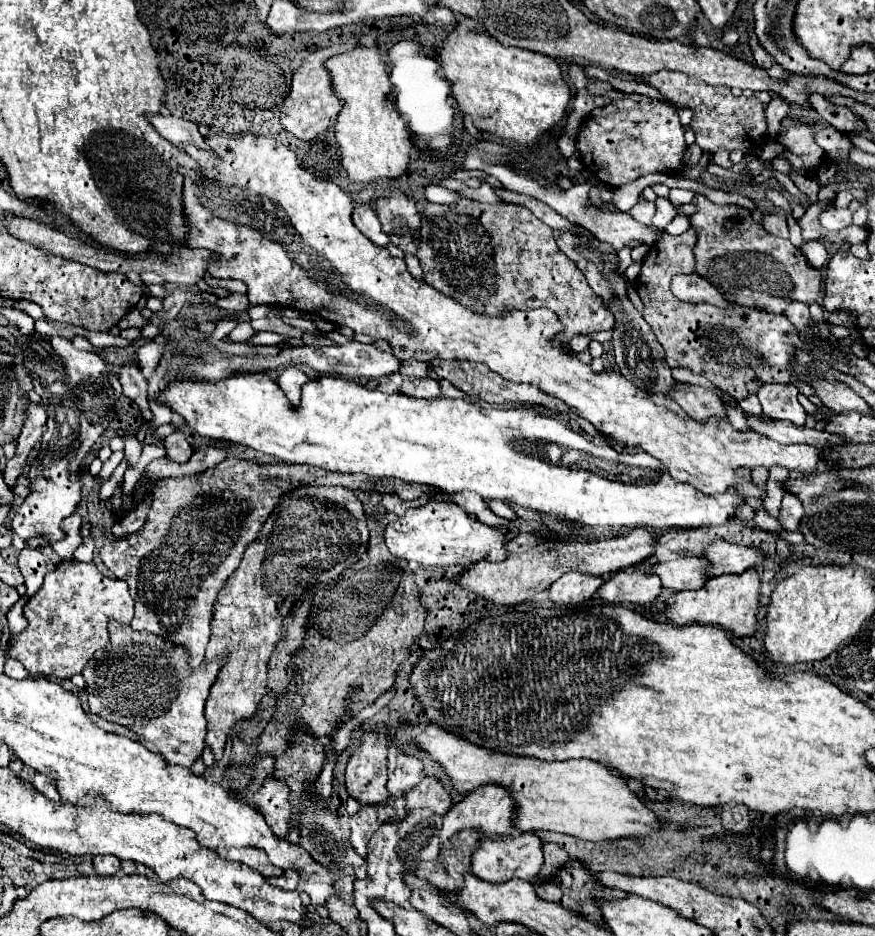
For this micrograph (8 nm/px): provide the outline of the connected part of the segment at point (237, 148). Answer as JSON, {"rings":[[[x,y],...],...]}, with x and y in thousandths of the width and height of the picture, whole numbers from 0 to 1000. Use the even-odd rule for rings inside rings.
{"rings":[[[241,144],[234,149],[239,159],[230,161],[230,168],[227,168],[227,176],[230,176],[230,183],[209,183],[214,189],[211,189],[211,198],[209,198],[209,221],[211,221],[211,230],[216,234],[216,243],[218,243],[218,249],[216,249],[216,255],[214,255],[214,264],[234,264],[234,266],[241,266],[241,268],[248,268],[253,272],[253,277],[248,281],[241,281],[239,283],[239,292],[243,296],[262,296],[262,298],[275,298],[278,302],[282,302],[282,317],[285,317],[285,328],[294,328],[294,326],[321,326],[321,328],[335,328],[335,330],[342,330],[342,332],[349,332],[349,334],[355,334],[355,337],[367,337],[369,341],[378,343],[378,345],[385,345],[385,347],[394,347],[394,349],[401,349],[406,356],[417,356],[417,358],[424,358],[429,362],[442,362],[447,369],[449,369],[449,379],[465,386],[465,384],[477,384],[477,386],[495,386],[495,384],[531,384],[531,386],[547,386],[547,388],[554,388],[561,396],[570,399],[575,405],[582,405],[582,407],[591,407],[591,409],[605,409],[605,411],[611,411],[614,416],[618,416],[621,420],[630,422],[630,424],[637,424],[641,426],[646,433],[650,433],[653,437],[657,437],[664,446],[669,446],[673,452],[680,454],[680,458],[685,458],[691,467],[701,469],[701,473],[710,475],[710,478],[733,478],[735,482],[739,482],[742,486],[746,486],[749,490],[753,490],[767,505],[769,512],[778,514],[778,516],[787,516],[792,518],[794,522],[799,522],[801,527],[806,529],[817,529],[817,527],[831,527],[831,522],[840,522],[847,531],[851,533],[874,533],[877,531],[877,525],[870,522],[861,510],[847,510],[842,507],[842,501],[863,501],[863,499],[874,499],[874,501],[881,501],[881,499],[897,499],[899,503],[915,503],[920,510],[925,507],[931,507],[931,505],[943,505],[947,503],[947,495],[943,495],[943,490],[938,490],[938,484],[927,478],[927,475],[893,475],[893,473],[886,473],[881,471],[879,467],[874,465],[867,465],[863,460],[856,460],[856,463],[847,463],[847,460],[840,460],[835,456],[835,452],[829,452],[829,450],[817,450],[817,448],[810,448],[808,452],[797,452],[794,448],[787,448],[787,443],[783,443],[783,439],[778,439],[778,435],[774,435],[774,431],[769,431],[769,426],[760,424],[760,422],[746,422],[746,420],[739,420],[739,418],[733,418],[730,413],[726,413],[723,409],[719,409],[712,401],[703,399],[703,396],[689,396],[685,401],[678,401],[675,392],[664,388],[659,384],[657,377],[653,375],[646,375],[646,373],[634,373],[630,371],[630,362],[643,351],[637,337],[627,330],[609,330],[609,332],[582,332],[579,337],[575,339],[554,339],[554,337],[547,337],[547,334],[541,334],[531,328],[527,328],[520,319],[493,309],[488,302],[483,300],[474,300],[470,296],[470,292],[465,290],[465,283],[461,277],[454,277],[449,275],[442,266],[435,266],[431,262],[426,262],[403,238],[403,215],[401,210],[390,202],[385,200],[383,196],[376,196],[376,193],[367,193],[362,189],[358,189],[351,181],[346,181],[339,172],[339,166],[337,161],[333,161],[328,155],[323,155],[321,151],[317,149],[310,149],[310,146],[301,146],[301,144],[273,144],[273,146],[255,146],[255,144]],[[223,210],[234,210],[234,215],[227,219],[225,223],[225,234],[223,234]]]}

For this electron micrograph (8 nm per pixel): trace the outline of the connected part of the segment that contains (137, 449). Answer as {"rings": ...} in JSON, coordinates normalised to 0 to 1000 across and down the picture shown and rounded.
{"rings":[[[154,465],[143,467],[143,480],[141,482],[143,482],[143,490],[147,493],[147,499],[152,499],[161,488],[161,473],[154,469]]]}

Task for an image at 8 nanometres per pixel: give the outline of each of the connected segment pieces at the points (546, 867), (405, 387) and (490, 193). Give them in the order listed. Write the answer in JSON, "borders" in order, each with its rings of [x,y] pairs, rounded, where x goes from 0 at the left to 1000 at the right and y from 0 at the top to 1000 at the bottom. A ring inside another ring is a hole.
{"borders":[[[[621,903],[622,922],[611,946],[630,941],[637,935],[639,926],[650,920],[650,913],[637,903]]],[[[486,403],[479,407],[463,407],[458,411],[458,418],[467,424],[477,424],[477,426],[499,426],[499,422],[504,422],[504,413],[499,405]]],[[[552,196],[552,198],[550,198],[550,200],[545,200],[545,202],[531,200],[531,202],[527,202],[525,206],[529,206],[529,208],[531,208],[531,210],[536,210],[536,213],[550,215],[550,217],[577,217],[559,196]]]]}

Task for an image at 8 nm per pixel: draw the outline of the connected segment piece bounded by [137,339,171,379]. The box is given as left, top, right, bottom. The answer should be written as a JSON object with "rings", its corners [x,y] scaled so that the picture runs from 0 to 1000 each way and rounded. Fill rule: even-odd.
{"rings":[[[182,362],[182,366],[179,366],[179,364],[168,364],[168,366],[163,366],[163,369],[157,373],[157,390],[161,392],[166,405],[170,405],[173,399],[179,394],[182,381],[186,379],[186,375],[189,375],[193,369],[195,369],[195,364]]]}

